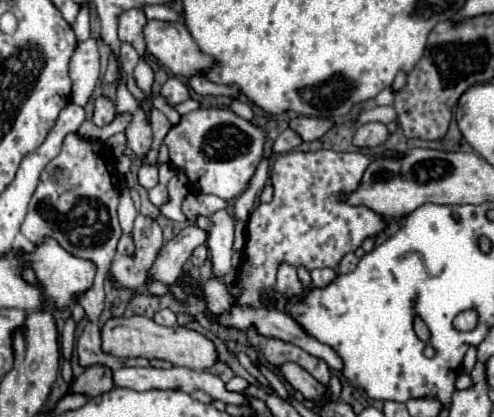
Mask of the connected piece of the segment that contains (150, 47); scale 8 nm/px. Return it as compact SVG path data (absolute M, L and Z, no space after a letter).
M147 21L143 29L147 51L175 75L191 77L211 67L213 59L199 51L181 21Z

